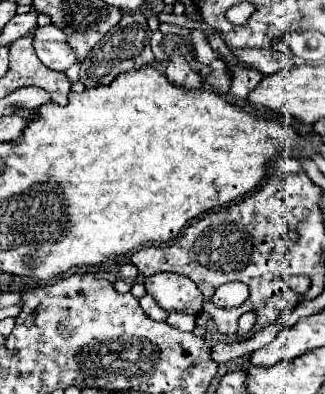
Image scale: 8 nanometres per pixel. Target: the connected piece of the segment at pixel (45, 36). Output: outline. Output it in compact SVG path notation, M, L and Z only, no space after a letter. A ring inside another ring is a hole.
M50 24L50 26L44 26L44 28L36 28L34 30L34 40L56 40L56 42L66 42L66 34L58 28L58 26L54 26L54 24Z

